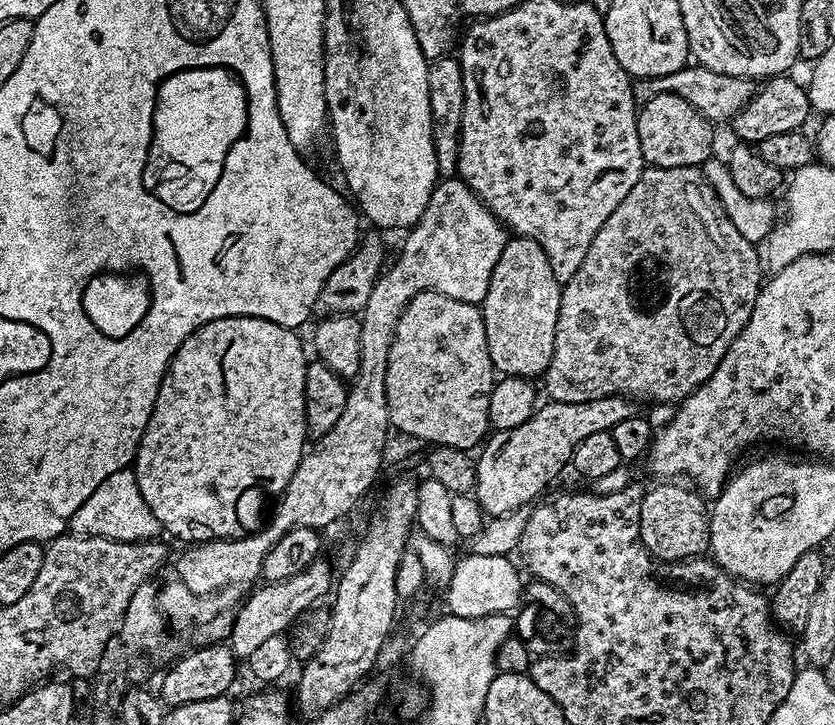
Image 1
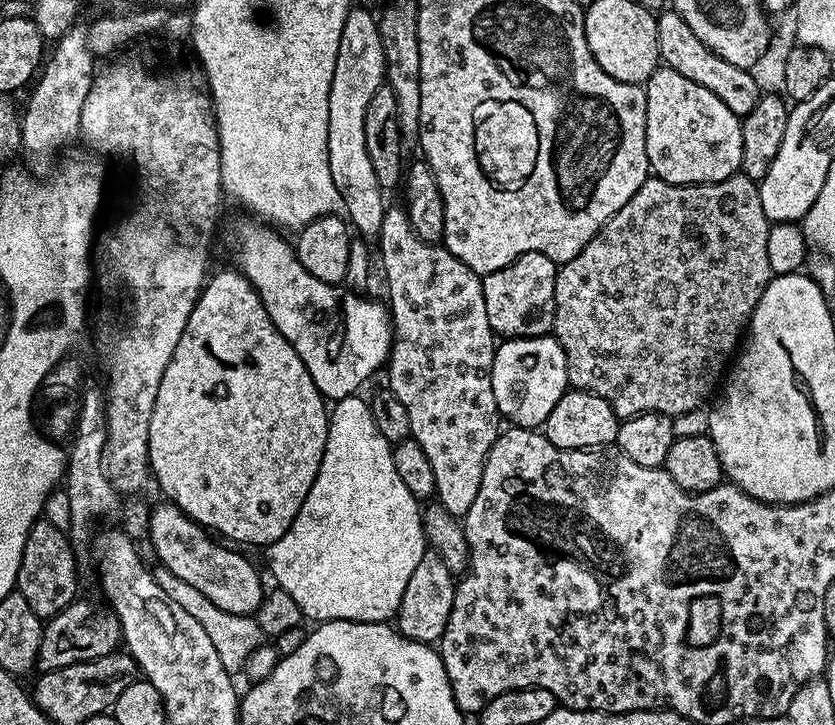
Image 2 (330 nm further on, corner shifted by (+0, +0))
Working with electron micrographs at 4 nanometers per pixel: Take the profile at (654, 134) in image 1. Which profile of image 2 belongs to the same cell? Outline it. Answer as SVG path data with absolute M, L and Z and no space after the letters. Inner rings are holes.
M663 66L646 81L646 158L648 167L659 179L671 184L709 184L722 182L726 178L740 172L742 162L742 120L717 98L710 94L706 86L698 86L698 82L690 82L690 78L682 78L678 70L670 70Z

